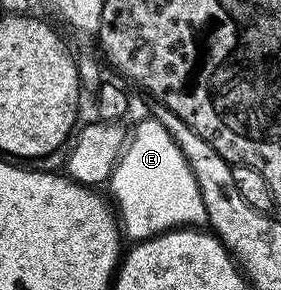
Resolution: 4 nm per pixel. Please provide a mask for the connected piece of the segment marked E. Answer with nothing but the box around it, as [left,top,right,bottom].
[109,117,207,241]

